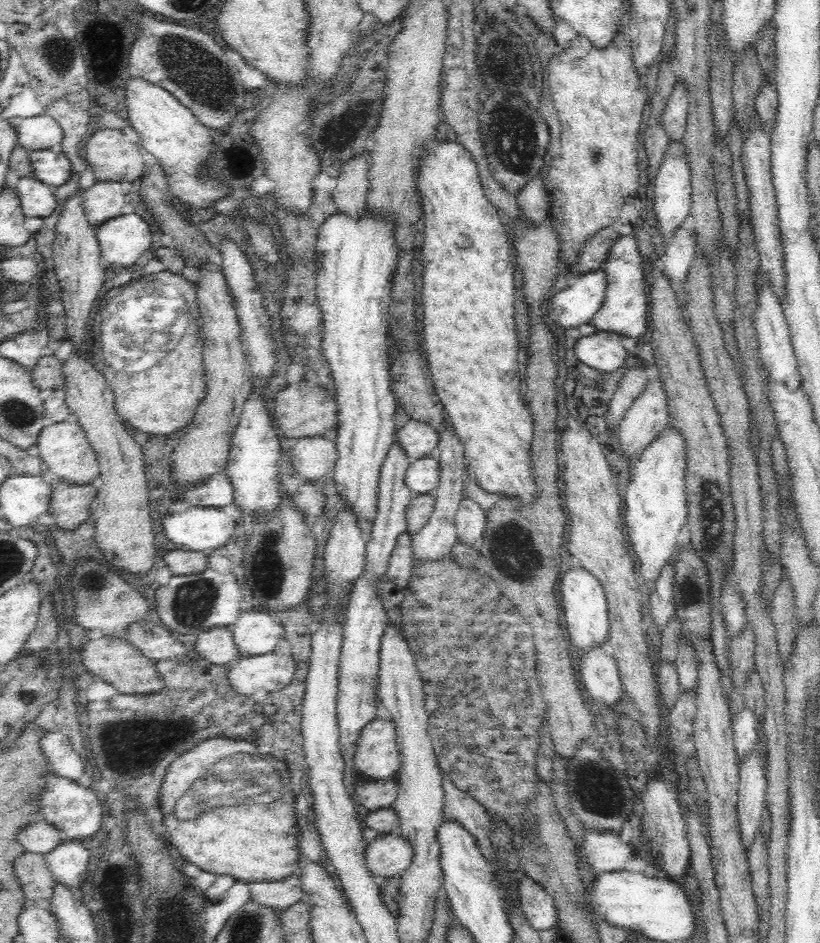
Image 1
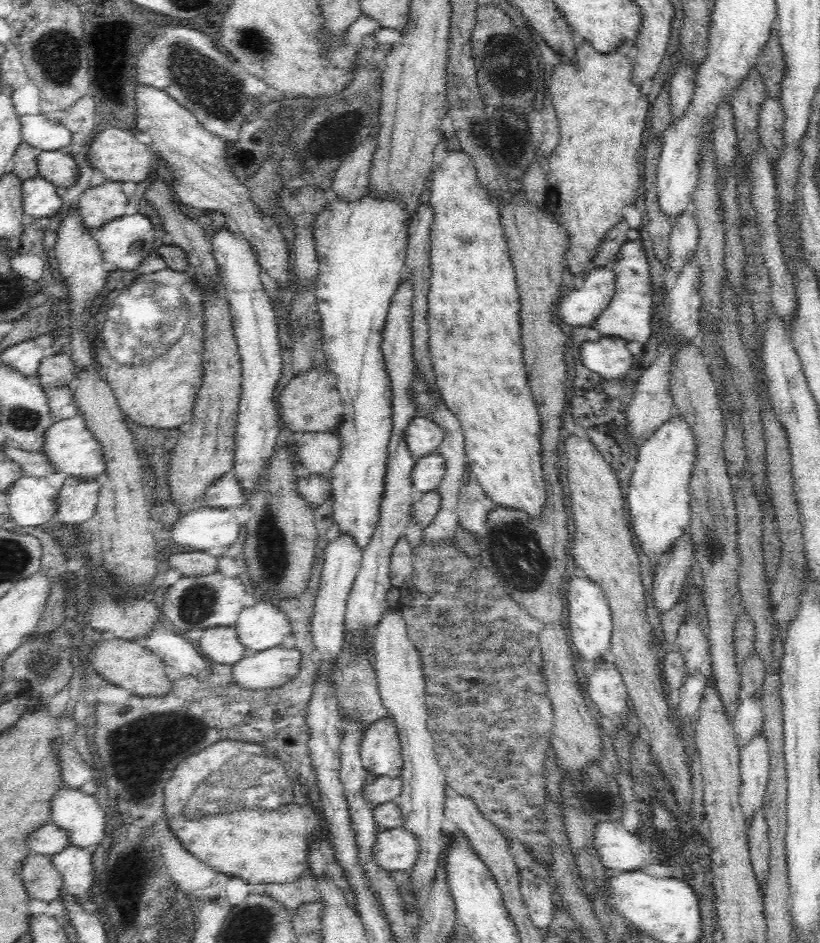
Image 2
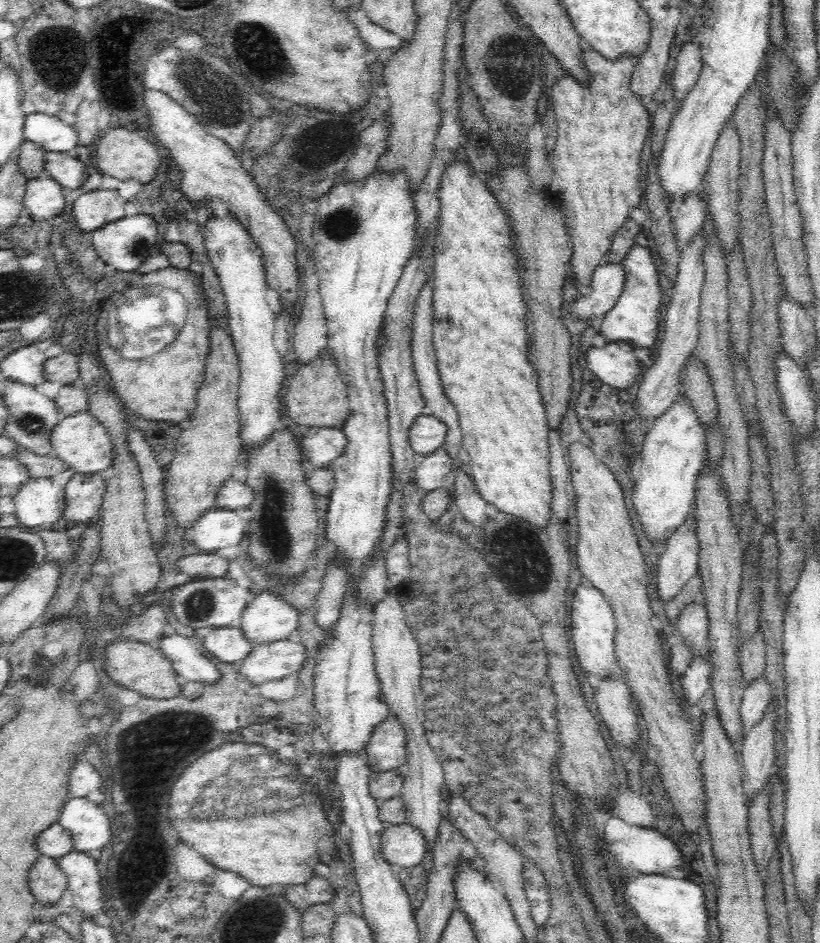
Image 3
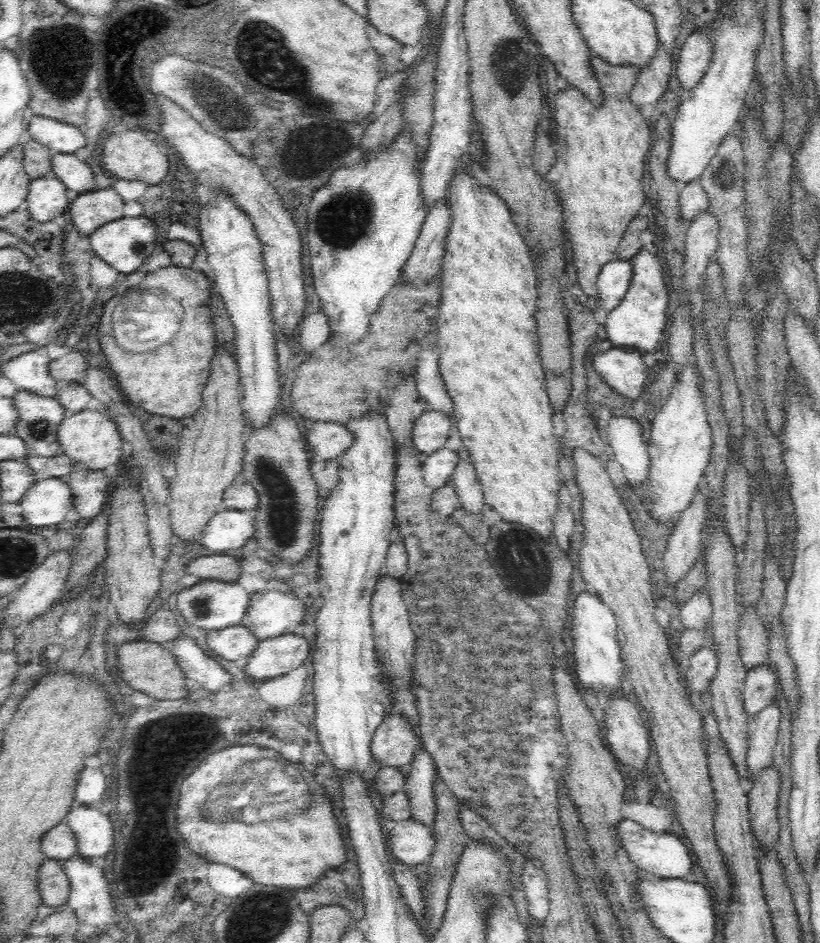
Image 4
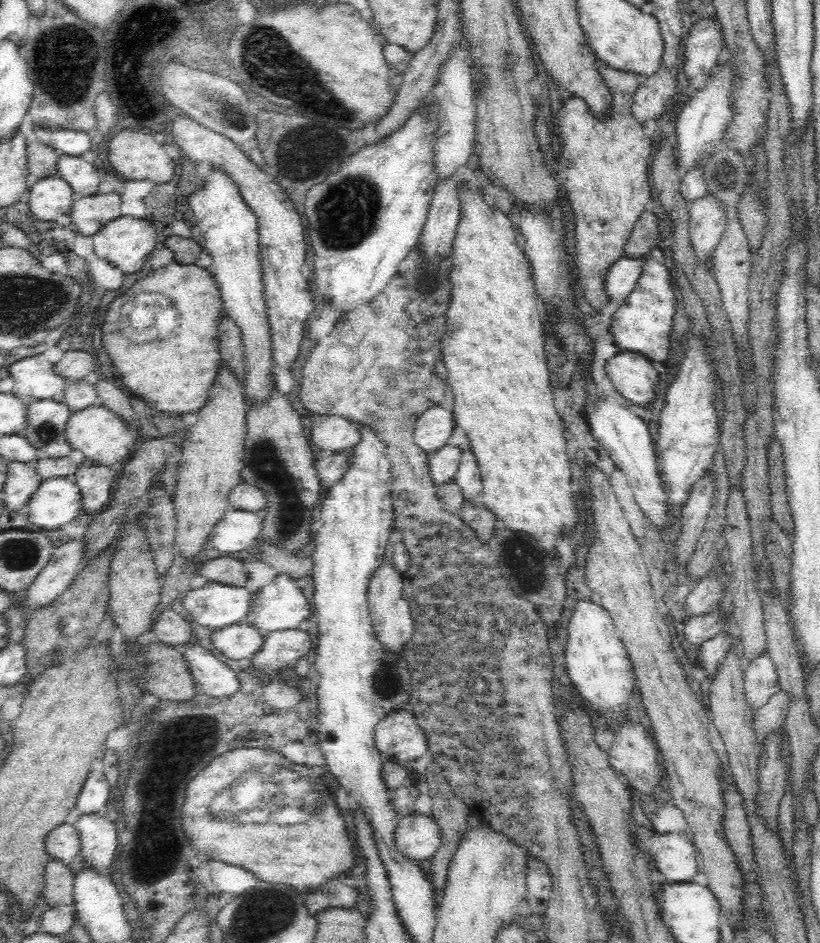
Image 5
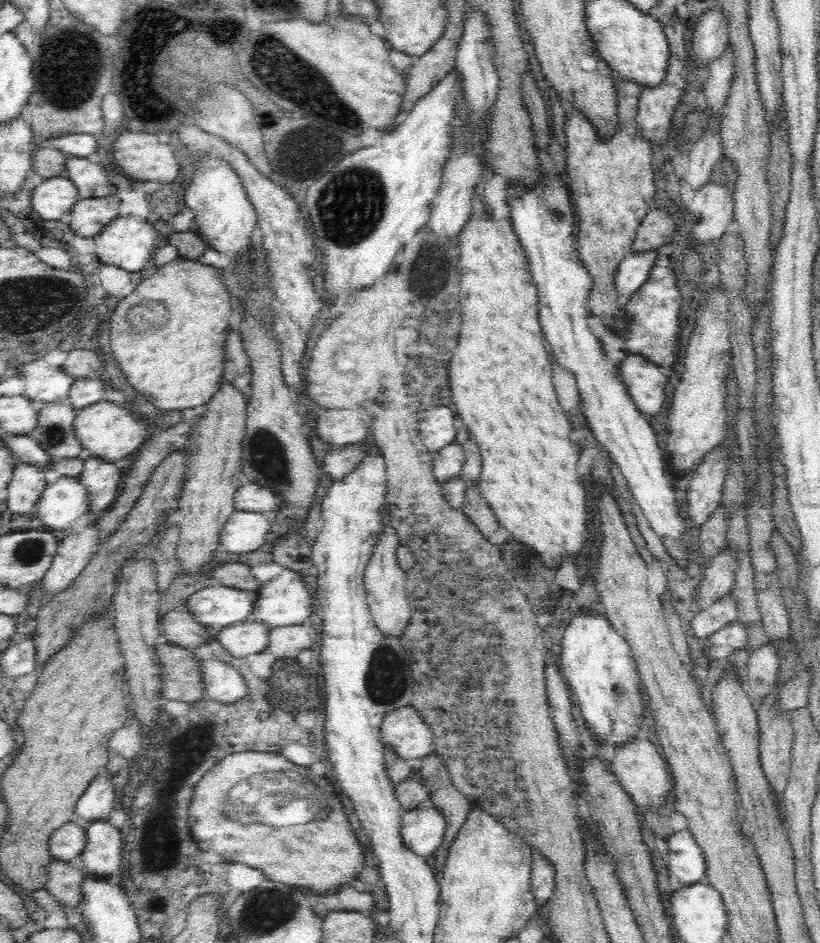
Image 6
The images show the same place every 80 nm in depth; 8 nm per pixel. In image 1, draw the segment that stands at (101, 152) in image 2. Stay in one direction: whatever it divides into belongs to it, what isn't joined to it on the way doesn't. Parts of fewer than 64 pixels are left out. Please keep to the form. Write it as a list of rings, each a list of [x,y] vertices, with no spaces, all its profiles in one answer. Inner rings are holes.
[[[98,129],[86,138],[84,145],[84,161],[88,165],[88,171],[92,171],[96,182],[122,183],[124,180],[128,180],[131,183],[138,183],[145,168],[140,154],[141,148],[128,141],[128,138],[118,129]]]

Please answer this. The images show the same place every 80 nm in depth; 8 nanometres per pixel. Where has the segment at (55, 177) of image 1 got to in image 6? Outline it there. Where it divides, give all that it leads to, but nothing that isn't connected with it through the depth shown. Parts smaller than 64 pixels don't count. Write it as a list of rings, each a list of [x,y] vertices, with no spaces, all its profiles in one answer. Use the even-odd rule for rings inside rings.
[[[66,157],[63,174],[74,183],[76,200],[112,195],[112,191],[108,189],[112,178],[100,164],[92,164],[86,158]]]

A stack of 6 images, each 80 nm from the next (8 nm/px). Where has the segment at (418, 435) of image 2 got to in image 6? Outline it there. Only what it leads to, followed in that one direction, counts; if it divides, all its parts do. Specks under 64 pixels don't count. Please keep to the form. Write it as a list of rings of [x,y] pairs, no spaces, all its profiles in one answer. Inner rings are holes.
[[[438,405],[428,409],[419,417],[419,436],[423,446],[436,454],[444,446],[455,443],[458,422],[454,409],[449,405]]]

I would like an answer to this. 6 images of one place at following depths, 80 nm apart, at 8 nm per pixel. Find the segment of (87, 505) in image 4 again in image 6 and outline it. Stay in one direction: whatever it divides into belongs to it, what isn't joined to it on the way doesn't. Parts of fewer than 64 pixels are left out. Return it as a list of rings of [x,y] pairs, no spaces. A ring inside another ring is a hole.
[[[83,456],[82,470],[77,478],[87,490],[88,513],[99,516],[110,508],[119,494],[124,469],[98,458]]]

